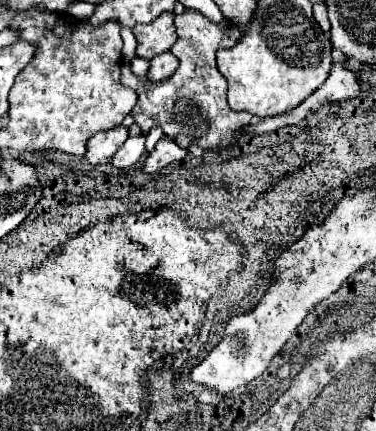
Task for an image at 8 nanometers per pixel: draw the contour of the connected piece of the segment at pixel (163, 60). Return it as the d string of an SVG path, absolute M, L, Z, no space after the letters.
M171 51L161 53L151 59L151 69L147 73L147 79L149 81L163 81L163 79L171 77L177 67L179 67L179 61Z

